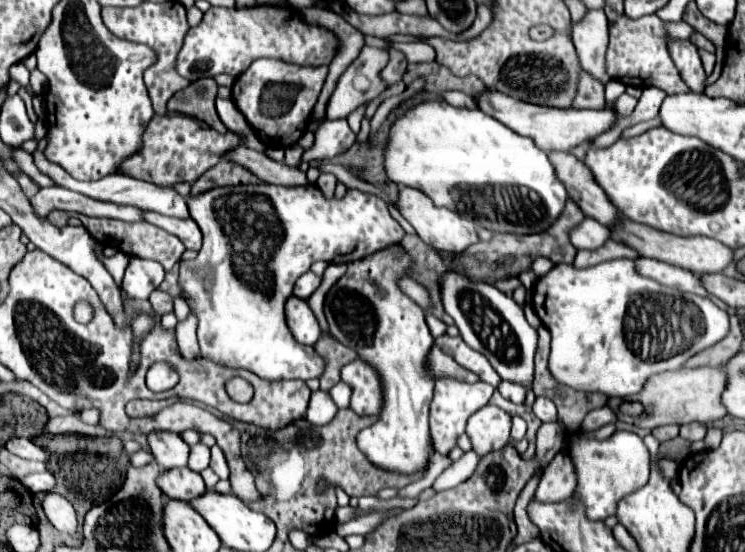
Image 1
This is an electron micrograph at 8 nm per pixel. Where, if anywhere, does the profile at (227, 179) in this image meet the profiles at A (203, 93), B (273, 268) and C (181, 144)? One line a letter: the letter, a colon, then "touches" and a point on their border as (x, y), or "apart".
A: apart
B: touches (225, 185)
C: touches (208, 170)

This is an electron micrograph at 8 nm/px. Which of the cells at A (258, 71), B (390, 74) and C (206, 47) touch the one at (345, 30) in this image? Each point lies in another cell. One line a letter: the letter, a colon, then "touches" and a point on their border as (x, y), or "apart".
A: touches (320, 92)
B: apart
C: touches (321, 27)

